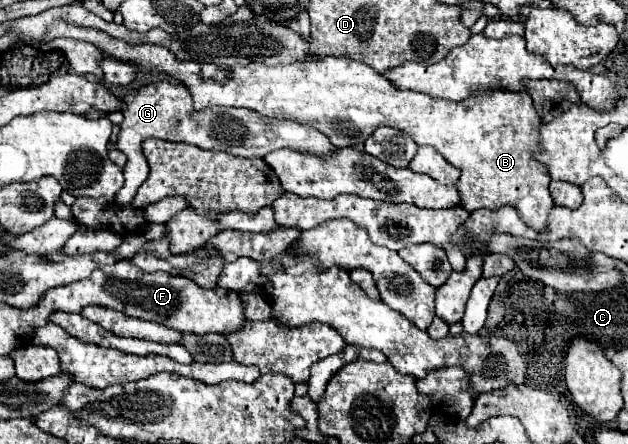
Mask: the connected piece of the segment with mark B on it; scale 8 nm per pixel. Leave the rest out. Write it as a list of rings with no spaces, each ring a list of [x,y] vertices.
[[[54,20],[46,36],[36,44],[46,44],[54,38],[68,36],[94,44],[114,60],[138,64],[150,72],[162,72],[176,78],[192,94],[192,106],[202,110],[206,106],[234,106],[254,110],[266,118],[294,120],[308,124],[326,134],[336,148],[362,146],[364,140],[378,126],[390,126],[406,132],[418,146],[436,148],[452,166],[462,174],[456,184],[460,192],[460,206],[468,212],[478,208],[498,210],[505,205],[514,206],[520,218],[534,230],[544,232],[548,212],[554,206],[548,184],[550,174],[544,164],[534,158],[532,150],[540,148],[540,116],[532,106],[532,98],[526,92],[492,92],[478,88],[462,102],[430,100],[420,92],[398,90],[382,74],[370,66],[344,60],[324,58],[320,62],[302,62],[290,66],[264,66],[262,62],[250,62],[246,66],[226,66],[226,80],[204,80],[198,62],[182,62],[168,48],[154,44],[126,44],[100,30],[76,26],[68,20]]]

